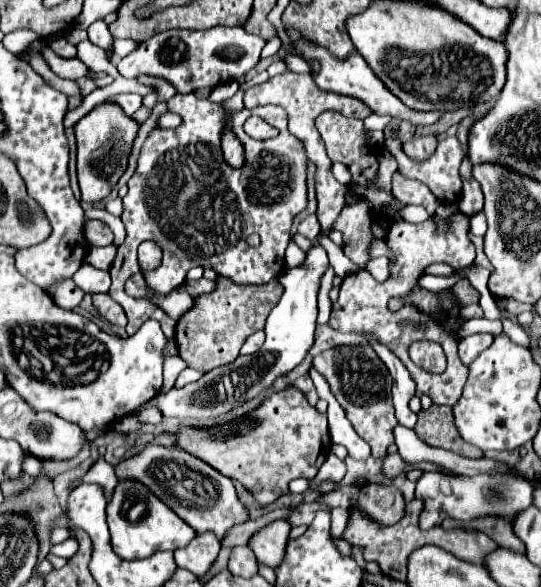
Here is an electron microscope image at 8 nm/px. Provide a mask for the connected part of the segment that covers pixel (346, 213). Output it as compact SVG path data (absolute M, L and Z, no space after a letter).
M365 200L343 206L339 218L333 224L335 230L343 232L345 256L359 266L365 266L365 262L369 260L367 246L373 238L369 226L371 226L371 208L369 202Z

